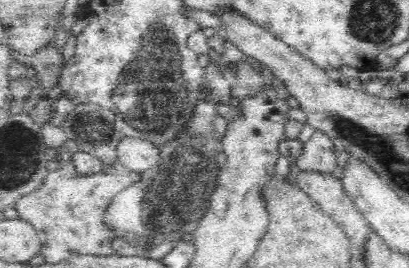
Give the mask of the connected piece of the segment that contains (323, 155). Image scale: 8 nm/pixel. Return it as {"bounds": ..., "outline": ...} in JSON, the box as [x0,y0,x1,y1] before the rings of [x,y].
{"bounds":[296,130,339,172],"outline":[[[316,130],[313,137],[303,143],[302,153],[296,163],[300,170],[333,172],[338,167],[339,152],[330,135]]]}

